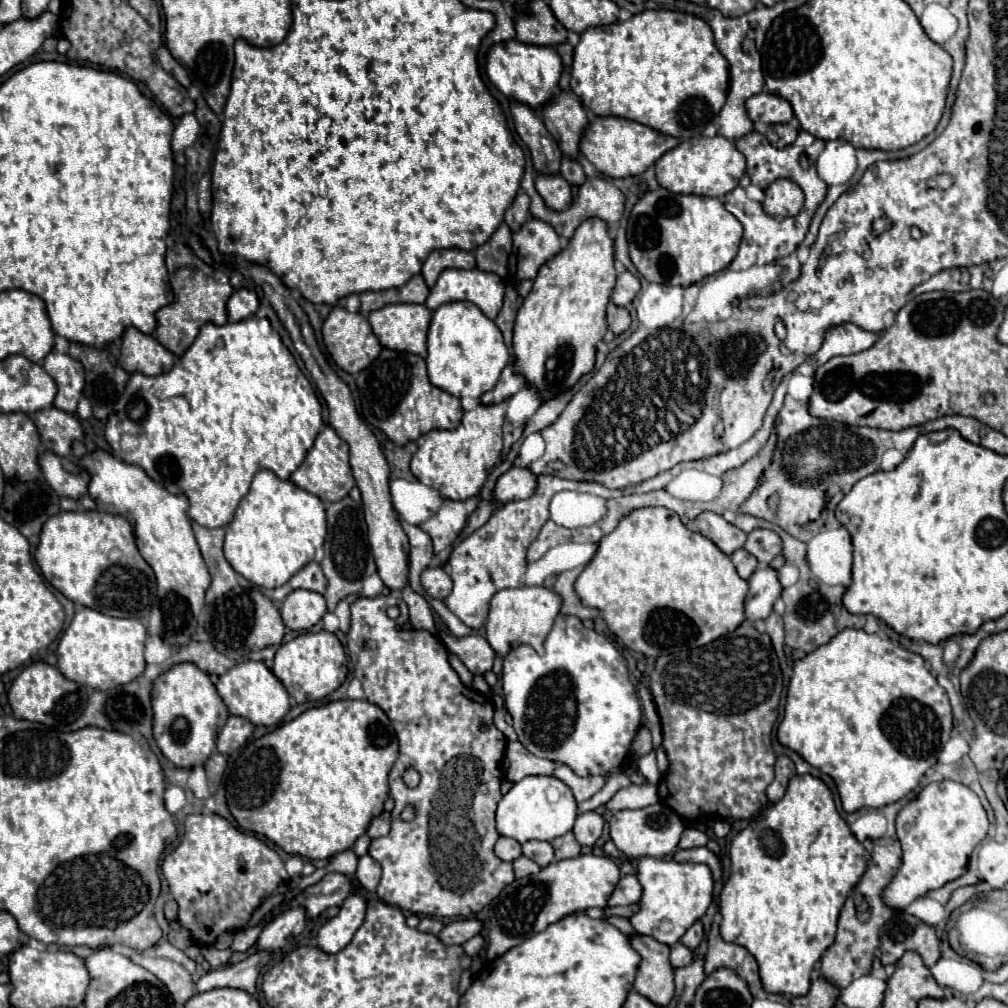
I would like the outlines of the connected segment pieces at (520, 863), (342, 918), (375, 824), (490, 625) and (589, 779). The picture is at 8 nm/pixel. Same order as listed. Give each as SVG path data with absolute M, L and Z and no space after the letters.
M521 856L513 862L513 868L515 868L515 876L517 878L525 878L525 876L531 876L531 874L537 874L537 870L541 870L533 860Z
M349 894L339 914L321 926L317 934L317 946L329 954L343 950L363 924L365 910L367 910L367 900L359 894Z
M383 812L377 818L373 818L367 834L371 838L381 838L381 836L389 834L389 830L391 830L391 812Z
M521 586L513 590L501 590L491 600L489 616L485 622L485 638L499 656L505 656L511 648L519 644L529 644L541 654L543 642L559 612L561 596L545 586Z
M559 764L557 770L553 772L555 778L563 780L571 790L573 790L573 796L577 802L583 802L583 800L589 800L595 792L599 792L605 784L605 778L603 776L577 776L569 766L565 764Z

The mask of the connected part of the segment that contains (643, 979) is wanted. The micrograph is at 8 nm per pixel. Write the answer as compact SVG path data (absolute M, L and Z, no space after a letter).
M633 936L631 944L643 958L633 988L653 1004L667 1006L675 994L669 946L649 936Z

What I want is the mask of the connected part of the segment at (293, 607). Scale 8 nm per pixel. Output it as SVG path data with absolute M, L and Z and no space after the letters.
M293 590L281 606L281 616L287 628L291 630L309 630L313 628L323 614L327 612L325 598L311 590Z

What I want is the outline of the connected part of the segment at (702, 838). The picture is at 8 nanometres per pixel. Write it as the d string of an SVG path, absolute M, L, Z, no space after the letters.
M687 828L681 836L679 848L695 848L695 846L705 846L709 840L709 836L697 828Z

